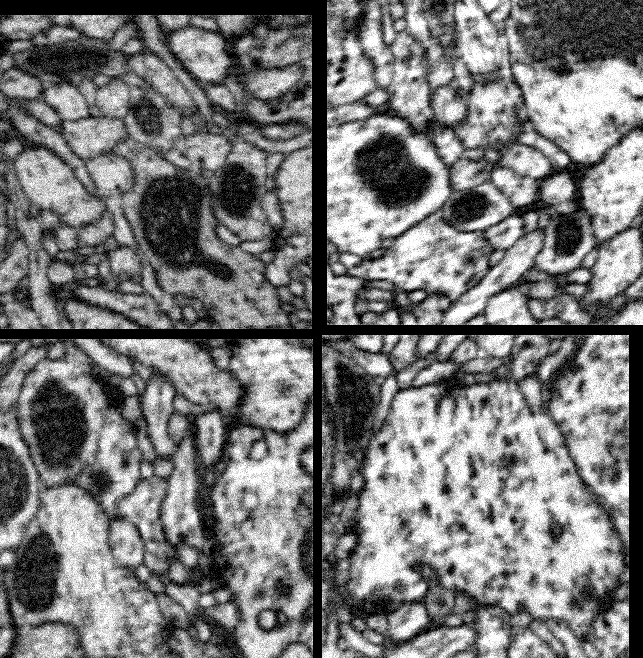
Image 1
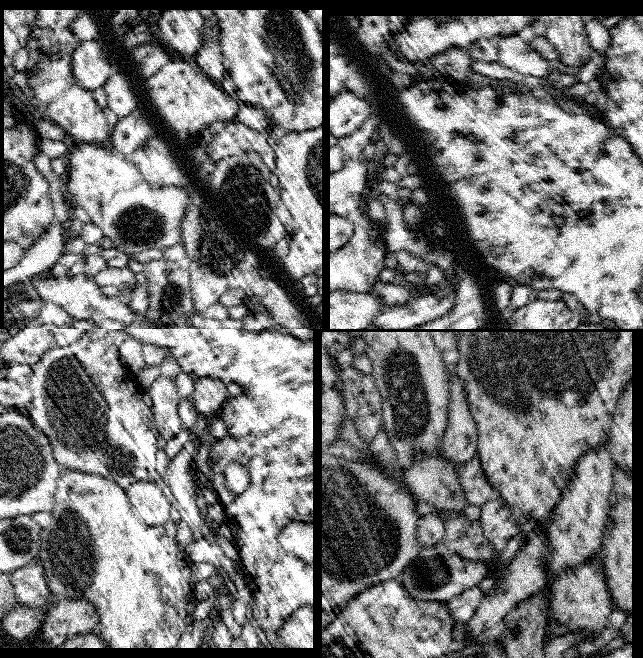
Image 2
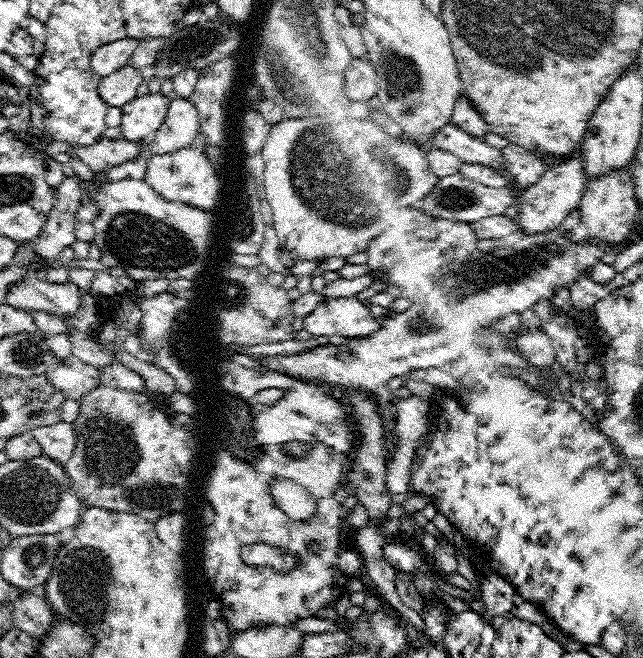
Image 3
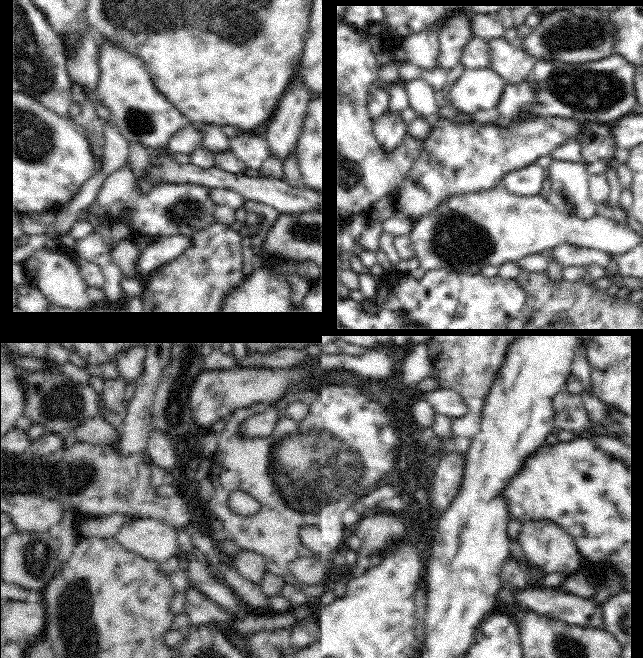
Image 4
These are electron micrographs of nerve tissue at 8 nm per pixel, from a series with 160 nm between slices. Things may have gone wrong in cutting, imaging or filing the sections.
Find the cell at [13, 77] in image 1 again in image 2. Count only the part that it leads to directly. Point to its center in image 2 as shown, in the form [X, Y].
[88, 68]

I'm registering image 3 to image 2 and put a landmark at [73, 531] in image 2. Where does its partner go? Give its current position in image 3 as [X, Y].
[86, 553]

